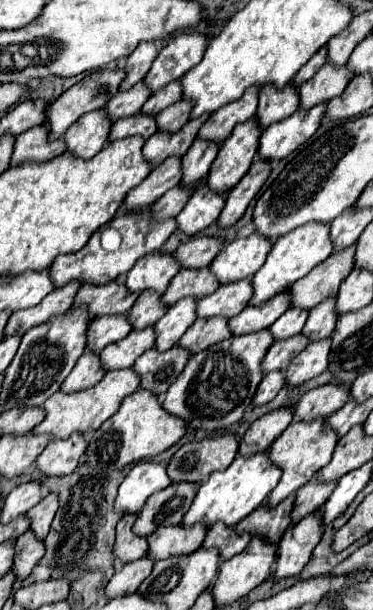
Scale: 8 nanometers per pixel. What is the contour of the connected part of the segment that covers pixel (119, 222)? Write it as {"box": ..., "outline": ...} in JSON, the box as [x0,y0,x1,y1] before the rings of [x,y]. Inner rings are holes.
{"box":[51,205,177,287],"outline":[[[151,205],[143,207],[143,209],[133,209],[133,211],[121,211],[109,225],[113,229],[117,229],[123,237],[121,247],[115,253],[107,253],[103,251],[101,243],[99,243],[99,231],[93,233],[93,237],[89,239],[89,243],[79,251],[79,253],[67,253],[67,255],[59,255],[53,265],[51,265],[51,279],[55,283],[55,287],[61,287],[69,281],[83,281],[83,283],[95,283],[95,285],[105,285],[115,281],[119,275],[127,273],[137,259],[141,259],[143,255],[161,249],[161,245],[169,239],[171,233],[177,231],[177,221],[159,221],[159,225],[155,225],[155,221],[151,221],[151,217],[147,217],[147,213],[151,213]]]}

